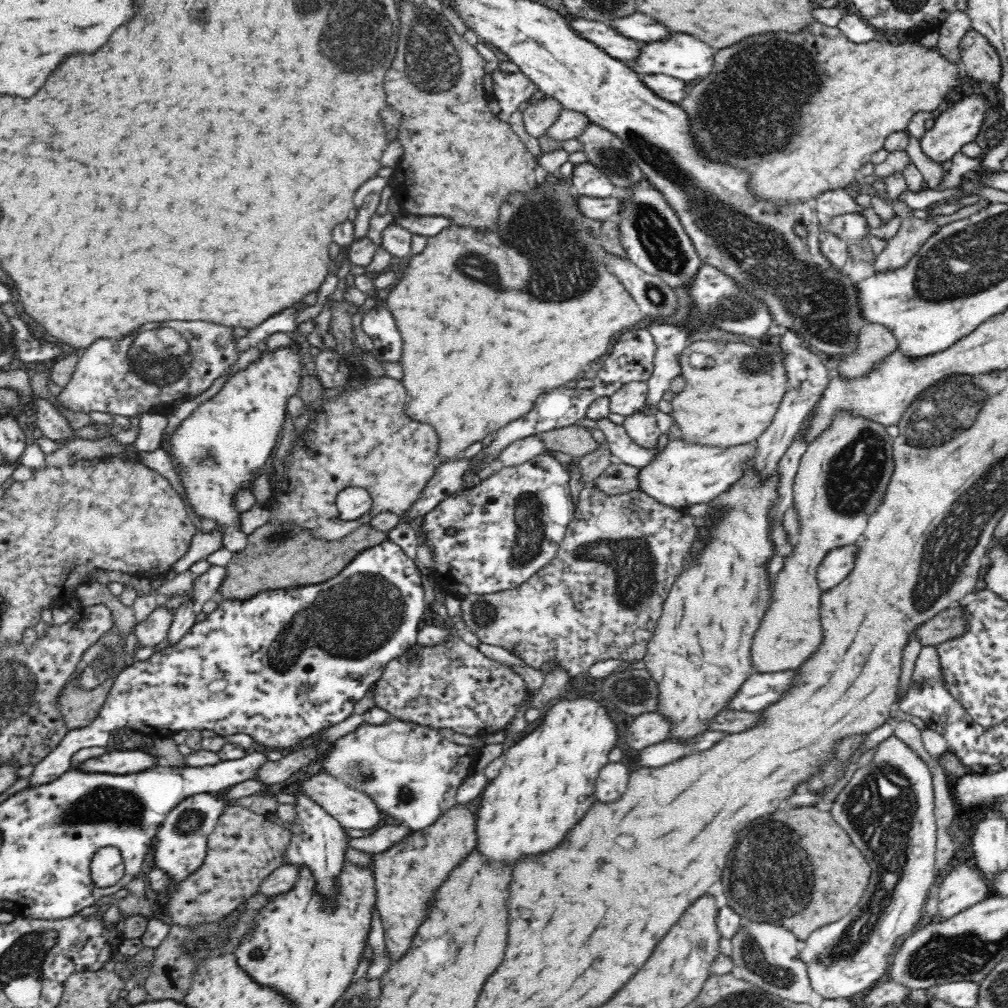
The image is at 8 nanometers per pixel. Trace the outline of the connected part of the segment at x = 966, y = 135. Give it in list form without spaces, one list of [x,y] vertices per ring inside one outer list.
[[[960,95],[957,99],[952,100],[951,106],[934,119],[933,128],[928,129],[920,138],[919,144],[922,153],[928,156],[929,160],[941,165],[952,160],[955,154],[960,153],[966,144],[976,140],[976,136],[981,132],[980,126],[983,125],[982,122],[986,118],[988,108],[988,99],[979,95]]]

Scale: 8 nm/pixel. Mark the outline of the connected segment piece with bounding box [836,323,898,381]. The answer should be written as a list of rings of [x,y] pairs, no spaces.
[[[878,323],[864,324],[856,334],[856,348],[840,356],[838,376],[852,380],[865,377],[898,349],[896,337]]]

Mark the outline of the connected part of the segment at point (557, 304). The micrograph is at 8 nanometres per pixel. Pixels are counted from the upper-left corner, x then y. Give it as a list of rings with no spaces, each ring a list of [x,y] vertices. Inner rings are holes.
[[[546,174],[538,178],[538,184],[534,192],[530,194],[514,194],[510,196],[502,208],[497,227],[491,231],[476,231],[470,227],[458,227],[450,224],[438,234],[428,237],[427,245],[420,254],[410,258],[404,276],[389,291],[386,299],[386,308],[392,313],[396,321],[396,327],[402,337],[402,384],[408,393],[408,402],[405,413],[412,421],[432,425],[438,435],[436,455],[440,464],[448,461],[457,461],[462,453],[471,445],[481,442],[492,432],[499,431],[507,424],[518,419],[523,419],[534,409],[534,404],[550,390],[564,387],[570,380],[578,376],[580,370],[587,370],[598,365],[612,348],[612,340],[618,332],[630,328],[644,315],[636,301],[620,286],[620,281],[612,276],[604,264],[604,244],[598,244],[600,238],[594,238],[589,230],[582,226],[584,215],[577,208],[577,200],[568,192],[566,181],[557,178],[556,174]]]

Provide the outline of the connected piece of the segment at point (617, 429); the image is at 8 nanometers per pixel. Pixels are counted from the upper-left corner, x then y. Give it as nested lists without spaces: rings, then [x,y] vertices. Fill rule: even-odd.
[[[598,418],[596,426],[604,433],[606,445],[611,450],[615,460],[636,468],[644,468],[670,440],[666,434],[660,435],[657,449],[652,451],[652,449],[644,449],[636,444],[629,437],[623,424],[614,423],[608,418]]]

